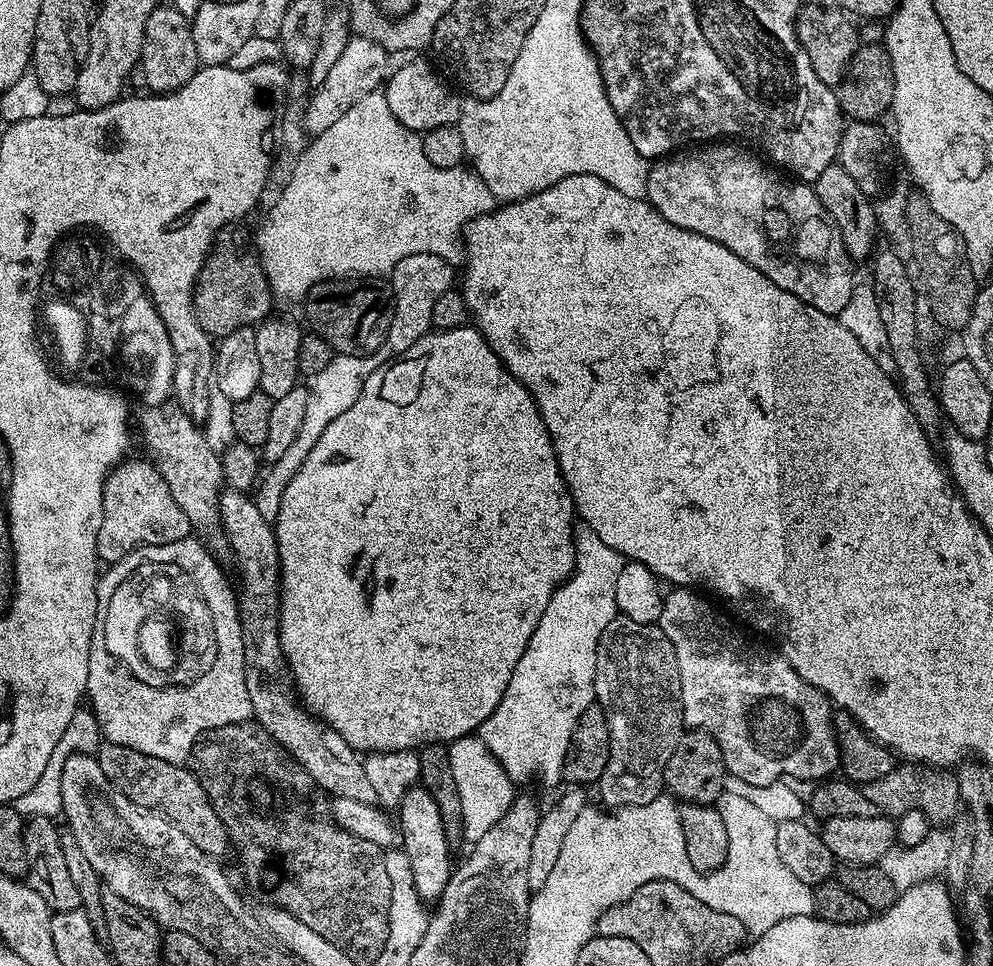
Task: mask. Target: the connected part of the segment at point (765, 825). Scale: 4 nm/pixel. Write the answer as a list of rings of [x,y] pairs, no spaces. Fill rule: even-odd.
[[[724,792],[718,801],[722,814],[722,822],[726,822],[726,838],[728,839],[728,853],[726,862],[717,870],[716,892],[708,892],[704,888],[704,902],[722,914],[730,914],[730,918],[738,918],[749,933],[759,934],[770,930],[770,926],[778,926],[786,918],[811,916],[815,913],[816,903],[812,897],[813,889],[806,882],[794,878],[786,866],[782,866],[782,858],[778,858],[778,842],[776,841],[777,821],[766,818],[758,806],[752,805],[748,799],[739,794]]]

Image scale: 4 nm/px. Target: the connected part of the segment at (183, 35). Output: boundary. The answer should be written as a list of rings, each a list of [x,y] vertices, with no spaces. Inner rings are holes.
[[[161,6],[146,18],[146,38],[142,38],[142,54],[139,71],[144,71],[144,80],[148,83],[147,91],[152,94],[177,92],[202,65],[198,58],[198,50],[194,46],[194,34],[190,20],[171,6]]]

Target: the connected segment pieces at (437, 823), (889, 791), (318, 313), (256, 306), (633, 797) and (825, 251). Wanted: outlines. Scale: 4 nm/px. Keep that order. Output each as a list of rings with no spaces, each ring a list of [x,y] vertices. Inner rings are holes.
[[[413,786],[401,798],[398,815],[398,834],[402,839],[402,850],[410,858],[414,890],[418,890],[421,901],[435,902],[440,899],[442,890],[446,890],[446,882],[452,877],[454,867],[454,859],[448,853],[450,845],[442,826],[442,814],[438,814],[438,806],[426,788]]]
[[[900,762],[890,774],[863,785],[866,798],[874,802],[877,813],[888,818],[899,818],[910,810],[918,810],[928,816],[929,821],[948,820],[956,811],[961,811],[962,801],[958,782],[951,771],[933,768],[919,762]]]
[[[337,278],[335,280],[325,280],[322,284],[315,284],[303,301],[304,316],[308,319],[308,324],[315,335],[321,336],[325,342],[331,346],[333,353],[343,354],[345,356],[368,356],[371,352],[377,352],[380,348],[385,347],[390,322],[392,321],[392,286],[391,283],[385,282],[380,278]]]
[[[229,224],[219,232],[218,247],[209,252],[208,261],[202,266],[200,277],[196,280],[196,291],[192,293],[196,320],[202,330],[213,338],[225,336],[239,328],[259,325],[273,311],[272,287],[260,264],[260,257],[254,251],[253,233],[240,227],[244,226]]]
[[[617,615],[610,622],[610,626],[602,630],[596,647],[594,690],[595,703],[606,714],[610,730],[610,759],[606,762],[606,770],[602,770],[602,778],[598,782],[599,803],[608,810],[645,806],[665,791],[666,762],[670,762],[674,746],[678,746],[680,737],[686,731],[680,701],[678,662],[674,658],[674,646],[670,646],[670,638],[666,638],[664,631],[655,623],[643,624],[631,621],[624,615]]]
[[[708,142],[703,146],[693,147],[691,150],[677,151],[671,158],[657,159],[648,170],[648,194],[646,197],[648,203],[654,206],[654,210],[658,210],[662,214],[662,218],[666,218],[666,222],[674,222],[674,226],[682,226],[694,234],[702,234],[706,238],[726,246],[726,250],[738,254],[738,258],[742,258],[747,264],[754,266],[766,278],[770,278],[770,282],[774,282],[774,286],[794,294],[802,302],[814,306],[814,310],[822,310],[822,314],[839,317],[840,312],[846,310],[846,302],[850,302],[850,294],[854,287],[854,279],[852,280],[854,261],[844,248],[842,238],[836,231],[836,225],[826,219],[824,207],[816,194],[815,187],[811,183],[801,182],[781,174],[775,167],[765,163],[755,151],[747,152],[746,149],[739,148],[739,146],[744,147],[736,142]]]

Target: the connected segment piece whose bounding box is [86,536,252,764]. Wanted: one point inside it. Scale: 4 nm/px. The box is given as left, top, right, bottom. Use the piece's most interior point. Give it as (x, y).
(165, 723)

